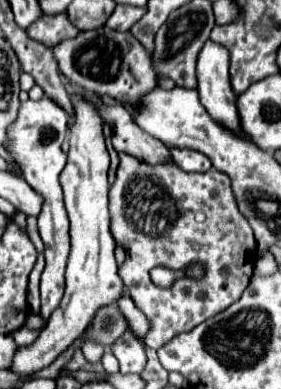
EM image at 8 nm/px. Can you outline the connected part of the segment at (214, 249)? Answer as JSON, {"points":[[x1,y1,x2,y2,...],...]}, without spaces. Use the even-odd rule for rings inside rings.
{"points":[[120,154,116,182,110,188,110,216,112,236,128,252,118,274,136,308,150,320,144,344,154,350,234,304,254,274,256,240,248,220,240,216,224,172,212,168,204,174,192,174,174,164,148,166],[160,264,178,270,202,264,206,270,202,278,182,276,172,288,162,290,150,282,148,274]]}

